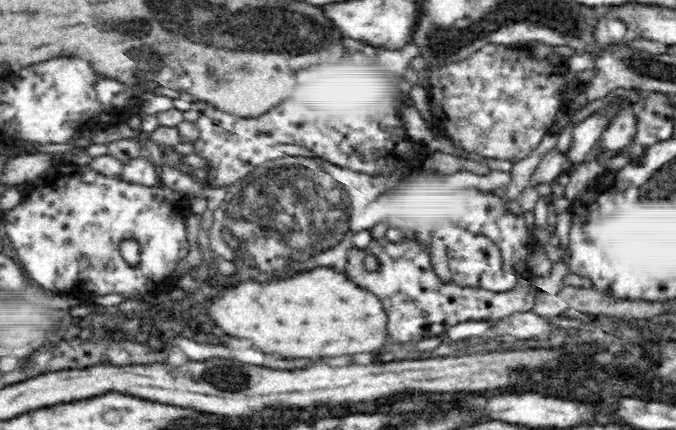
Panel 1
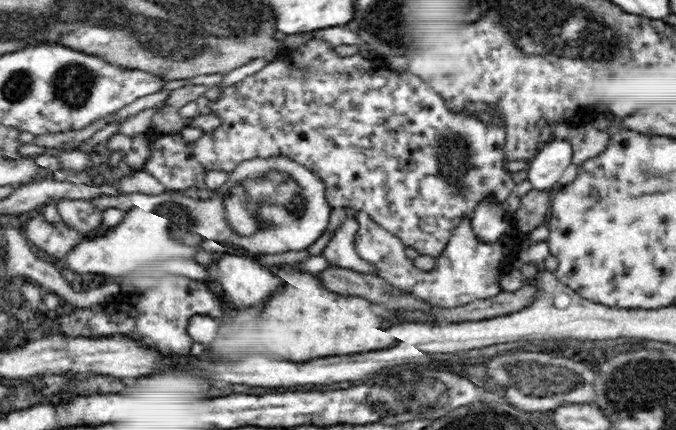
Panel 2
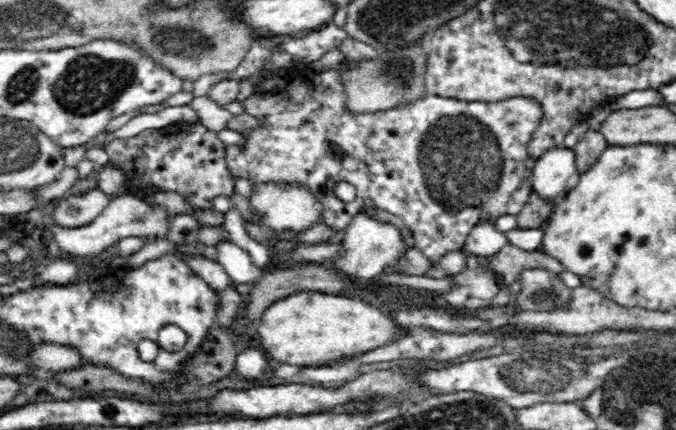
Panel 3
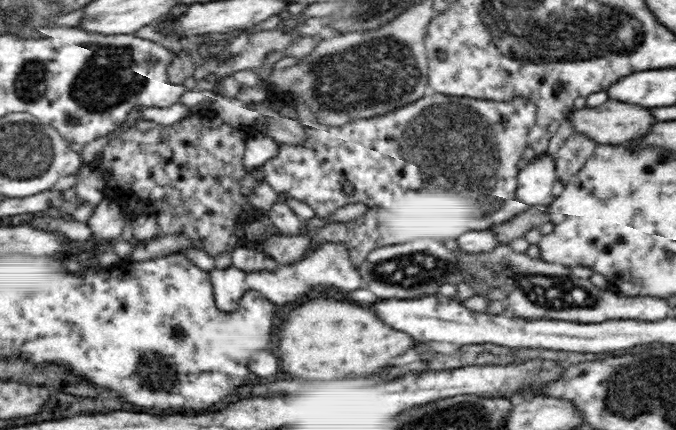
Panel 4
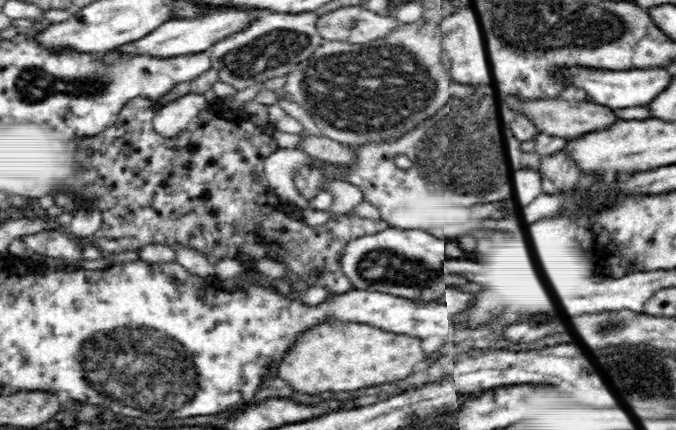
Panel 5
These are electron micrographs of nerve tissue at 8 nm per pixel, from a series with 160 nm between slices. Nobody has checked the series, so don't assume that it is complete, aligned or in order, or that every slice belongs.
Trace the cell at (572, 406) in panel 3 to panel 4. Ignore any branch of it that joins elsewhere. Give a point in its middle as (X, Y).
(545, 417)

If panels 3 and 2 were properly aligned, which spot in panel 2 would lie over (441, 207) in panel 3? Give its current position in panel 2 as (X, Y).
(432, 202)

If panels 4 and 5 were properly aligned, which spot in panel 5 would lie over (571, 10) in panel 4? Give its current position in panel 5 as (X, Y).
(564, 11)

